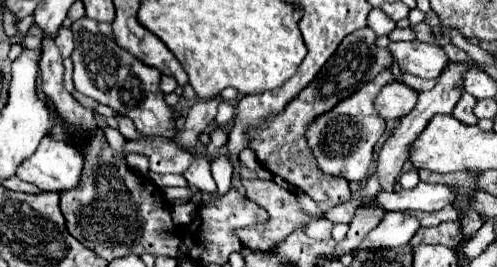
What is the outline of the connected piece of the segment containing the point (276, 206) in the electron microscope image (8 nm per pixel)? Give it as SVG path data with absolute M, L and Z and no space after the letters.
M243 180L243 186L247 190L247 198L251 198L255 204L261 204L269 212L269 220L267 222L253 224L237 230L237 236L241 238L245 248L271 250L277 242L281 242L287 234L291 234L297 228L308 229L308 236L317 240L327 240L332 237L332 222L325 216L321 218L311 217L307 215L307 212L303 212L303 208L299 208L299 200L297 200L295 192L281 188L273 180L271 182L265 182L265 180Z

